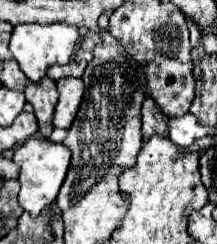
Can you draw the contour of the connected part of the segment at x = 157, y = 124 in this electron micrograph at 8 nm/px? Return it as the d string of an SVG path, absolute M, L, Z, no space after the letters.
M146 97L144 105L142 105L142 137L144 137L144 141L154 133L166 135L168 133L168 119L164 113L160 113L154 99Z

